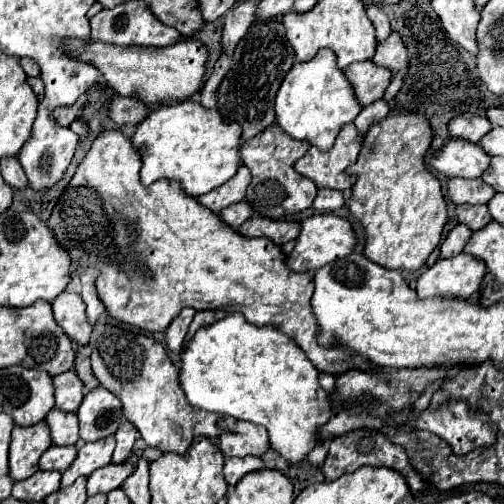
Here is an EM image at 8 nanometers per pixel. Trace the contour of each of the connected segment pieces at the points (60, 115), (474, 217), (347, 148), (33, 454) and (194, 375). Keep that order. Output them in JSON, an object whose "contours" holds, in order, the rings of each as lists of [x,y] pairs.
{"contours":[[[[83,95],[83,97],[79,97],[79,101],[75,101],[75,103],[69,105],[69,107],[57,107],[57,109],[55,109],[55,119],[57,119],[57,123],[59,123],[61,127],[69,127],[69,125],[77,119],[79,109],[83,107],[85,101],[87,101],[87,97]]],[[[459,205],[457,219],[459,223],[467,225],[471,231],[479,231],[491,221],[491,213],[487,205]]],[[[347,123],[335,139],[333,149],[319,151],[317,147],[309,147],[309,151],[295,163],[295,169],[313,179],[319,189],[351,189],[355,183],[355,175],[343,175],[349,165],[353,165],[363,149],[363,135],[357,131],[353,123]]],[[[45,421],[31,427],[15,427],[11,433],[9,469],[13,481],[31,477],[39,467],[39,457],[49,449],[51,435]]],[[[227,315],[225,319],[197,331],[193,341],[183,349],[181,387],[191,405],[219,415],[231,415],[241,421],[263,425],[269,433],[271,447],[289,463],[303,461],[319,443],[319,427],[331,417],[329,395],[319,385],[319,371],[295,341],[273,325],[251,325],[243,315]]]]}

